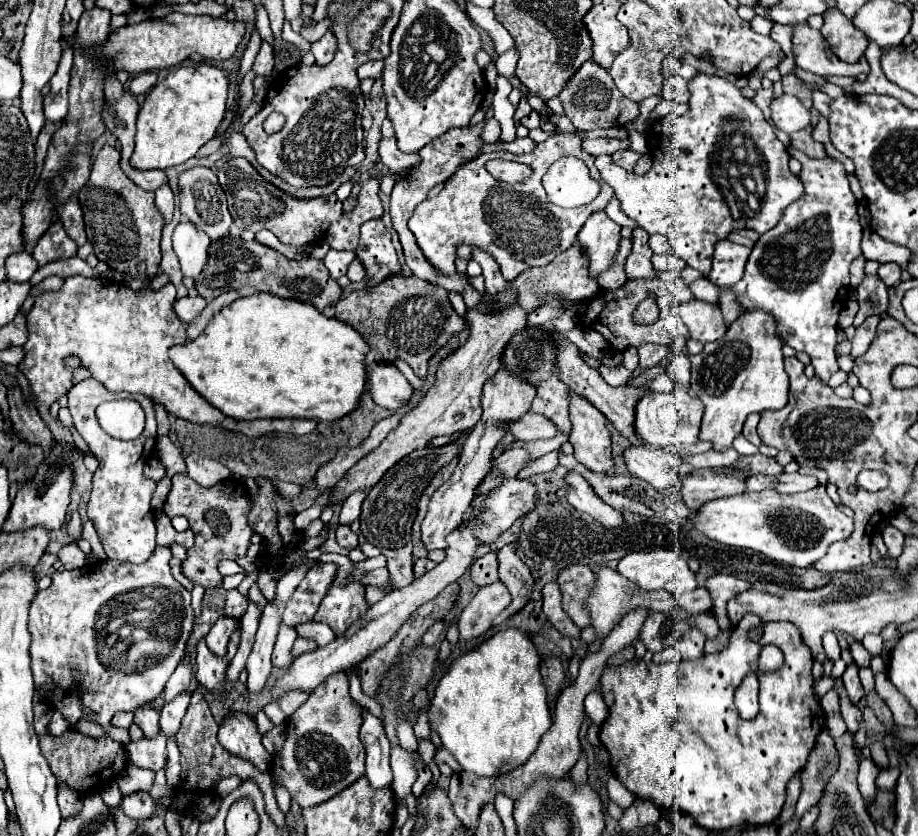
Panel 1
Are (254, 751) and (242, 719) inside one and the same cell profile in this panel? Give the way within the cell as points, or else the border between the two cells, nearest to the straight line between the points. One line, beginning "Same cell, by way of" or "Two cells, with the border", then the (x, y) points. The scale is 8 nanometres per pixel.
Same cell, by way of (248, 735)

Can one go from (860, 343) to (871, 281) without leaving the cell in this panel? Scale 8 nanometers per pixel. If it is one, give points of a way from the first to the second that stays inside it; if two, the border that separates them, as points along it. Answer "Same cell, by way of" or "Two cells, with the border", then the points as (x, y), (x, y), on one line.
Two cells, with the border (856, 327), (860, 326), (860, 324), (862, 324), (862, 322), (864, 322), (864, 320), (868, 319), (870, 316), (880, 315)

